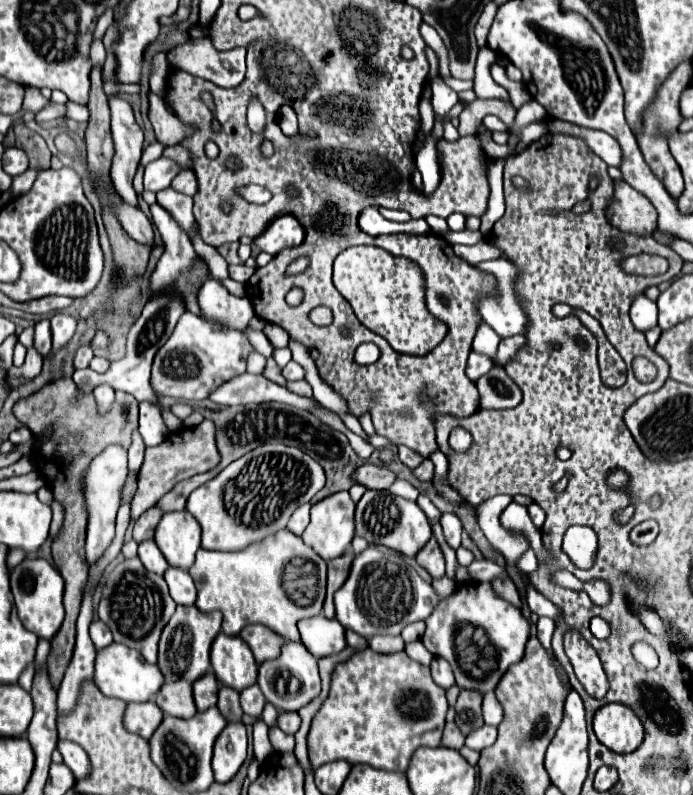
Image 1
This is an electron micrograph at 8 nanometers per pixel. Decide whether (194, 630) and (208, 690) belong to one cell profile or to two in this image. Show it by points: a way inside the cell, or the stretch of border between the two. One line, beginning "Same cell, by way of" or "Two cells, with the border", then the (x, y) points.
Two cells, with the border (192, 683), (198, 680), (198, 678), (204, 676), (204, 674), (211, 672), (212, 670)

